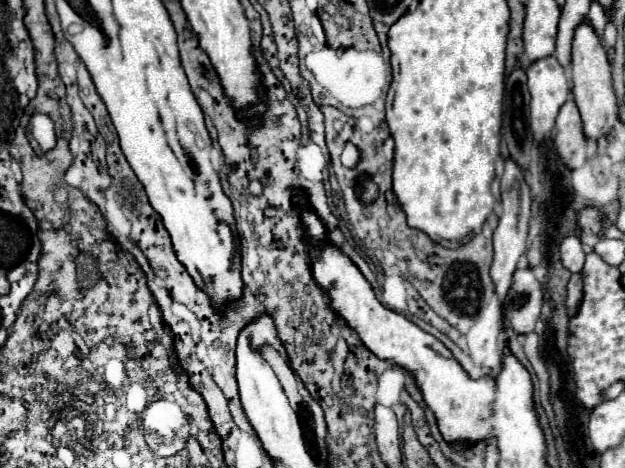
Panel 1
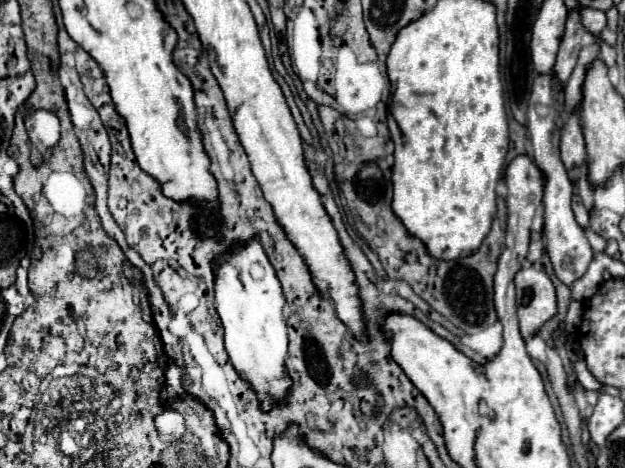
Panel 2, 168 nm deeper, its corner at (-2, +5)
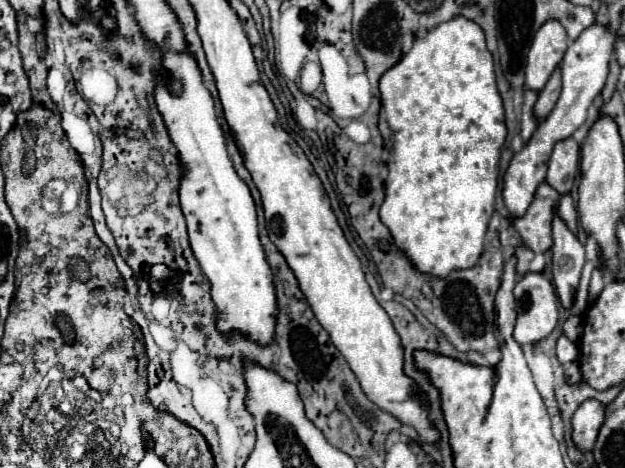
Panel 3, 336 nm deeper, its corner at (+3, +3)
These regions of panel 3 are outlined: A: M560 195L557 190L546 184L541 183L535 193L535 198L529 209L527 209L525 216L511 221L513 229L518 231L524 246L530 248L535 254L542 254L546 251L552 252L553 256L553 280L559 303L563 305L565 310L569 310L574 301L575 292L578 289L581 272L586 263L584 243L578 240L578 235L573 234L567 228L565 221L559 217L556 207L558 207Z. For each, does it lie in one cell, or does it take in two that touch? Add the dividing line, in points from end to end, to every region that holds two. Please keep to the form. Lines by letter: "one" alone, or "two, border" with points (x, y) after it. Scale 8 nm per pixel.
A: two, border (555, 210), (550, 222), (552, 238), (550, 250)

